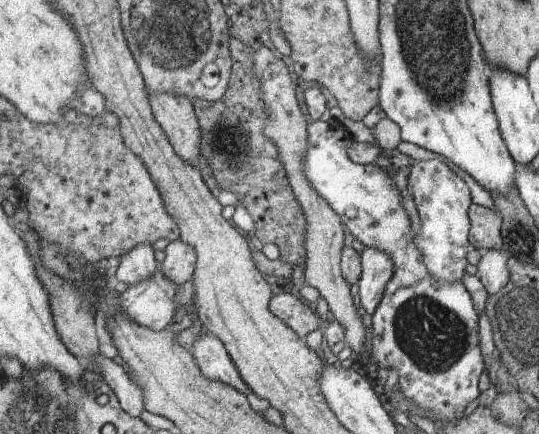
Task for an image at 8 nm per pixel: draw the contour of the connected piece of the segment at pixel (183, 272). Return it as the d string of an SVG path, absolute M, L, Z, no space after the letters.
M179 238L170 242L163 252L164 259L159 268L172 283L180 286L192 280L196 268L196 251L192 247L180 241Z

